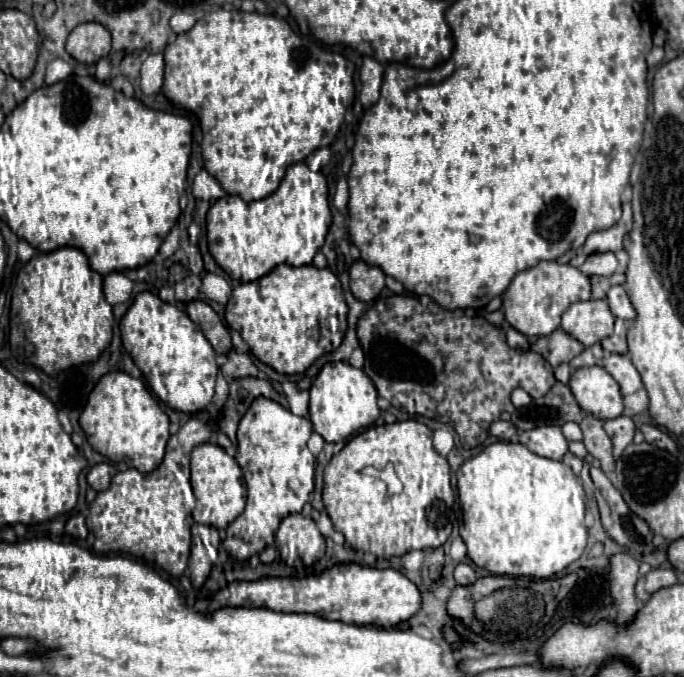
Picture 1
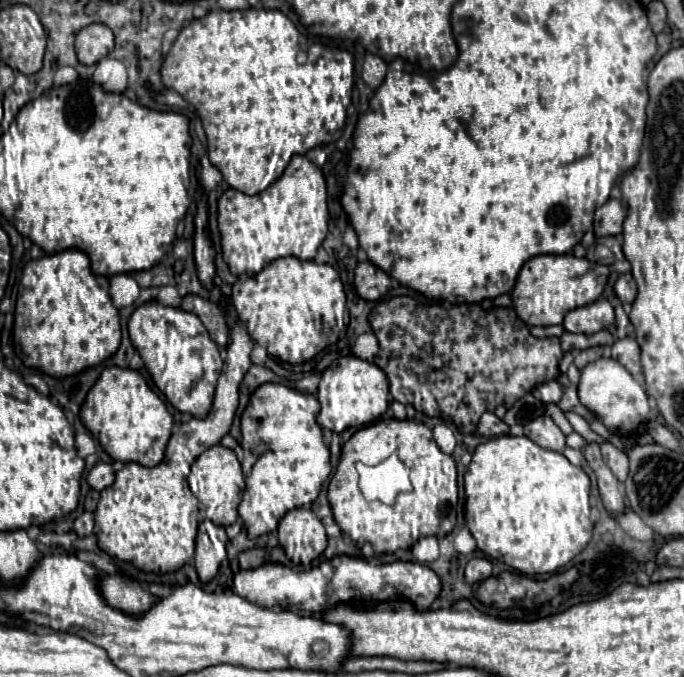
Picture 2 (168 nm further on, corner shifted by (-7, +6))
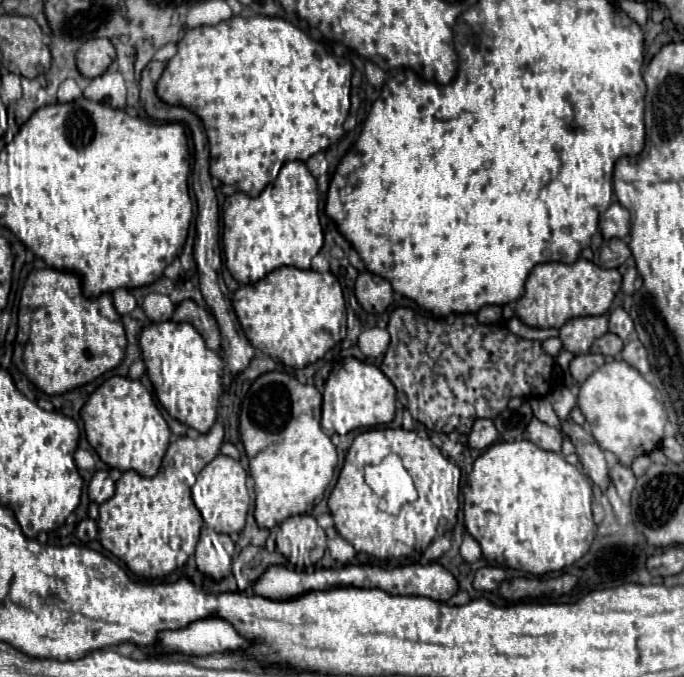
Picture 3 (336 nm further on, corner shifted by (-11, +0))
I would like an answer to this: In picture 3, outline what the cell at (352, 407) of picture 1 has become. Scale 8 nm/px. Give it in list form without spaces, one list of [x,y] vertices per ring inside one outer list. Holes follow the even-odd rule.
[[[351,358],[337,372],[331,372],[331,376],[327,378],[321,420],[321,426],[327,432],[347,434],[357,428],[375,428],[381,424],[389,424],[393,416],[395,416],[395,386],[377,366]]]

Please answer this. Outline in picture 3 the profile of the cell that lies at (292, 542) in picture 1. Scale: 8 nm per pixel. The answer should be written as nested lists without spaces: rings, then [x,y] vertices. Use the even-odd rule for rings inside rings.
[[[291,516],[279,524],[277,550],[297,568],[307,570],[323,558],[327,548],[325,530],[313,516]]]

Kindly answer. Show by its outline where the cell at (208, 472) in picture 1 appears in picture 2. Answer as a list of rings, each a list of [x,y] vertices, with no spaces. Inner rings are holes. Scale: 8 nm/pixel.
[[[221,444],[211,446],[209,450],[205,450],[195,460],[187,480],[189,486],[191,486],[191,492],[197,496],[199,504],[201,504],[201,510],[203,510],[205,518],[209,518],[217,526],[229,526],[237,520],[237,506],[241,502],[245,478],[243,478],[241,464],[239,464],[233,450],[229,450]]]

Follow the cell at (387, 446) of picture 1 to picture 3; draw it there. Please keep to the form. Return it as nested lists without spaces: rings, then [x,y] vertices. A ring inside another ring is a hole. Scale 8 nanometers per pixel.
[[[403,428],[365,430],[353,440],[345,456],[339,480],[329,496],[329,510],[339,536],[353,544],[357,552],[365,552],[379,560],[411,556],[415,551],[425,550],[437,536],[453,530],[459,510],[459,478],[459,466],[447,460],[429,438],[421,438],[417,432]],[[391,452],[401,456],[403,466],[417,482],[419,492],[419,498],[413,504],[405,504],[397,516],[377,508],[373,490],[363,480],[363,468],[369,464],[379,464]]]

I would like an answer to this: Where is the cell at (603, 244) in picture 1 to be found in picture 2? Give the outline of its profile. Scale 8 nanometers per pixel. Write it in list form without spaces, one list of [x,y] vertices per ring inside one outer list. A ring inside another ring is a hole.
[[[607,200],[595,210],[595,236],[619,236],[623,232],[625,216],[627,208],[621,200]]]

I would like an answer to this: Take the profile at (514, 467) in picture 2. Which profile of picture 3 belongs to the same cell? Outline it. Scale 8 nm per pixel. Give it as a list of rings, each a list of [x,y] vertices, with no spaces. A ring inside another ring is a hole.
[[[529,440],[497,442],[473,462],[468,486],[463,489],[464,524],[467,532],[479,542],[483,556],[499,566],[515,568],[533,576],[563,570],[587,554],[595,538],[595,522],[591,514],[591,482],[571,466],[563,454],[535,448]]]

